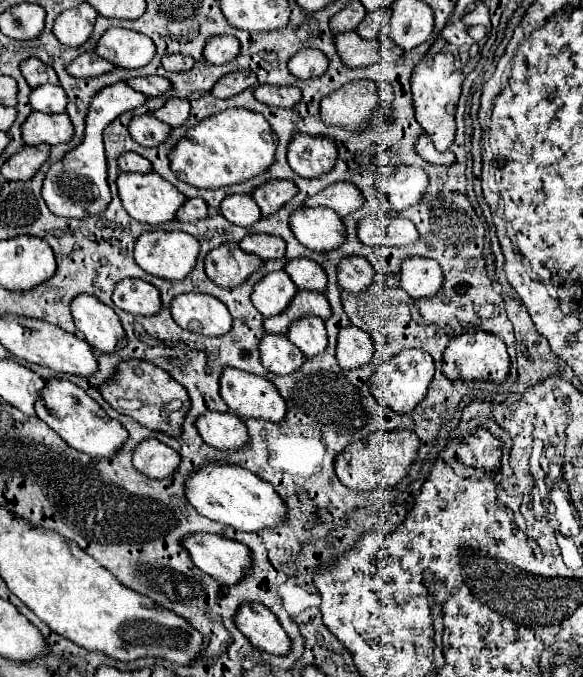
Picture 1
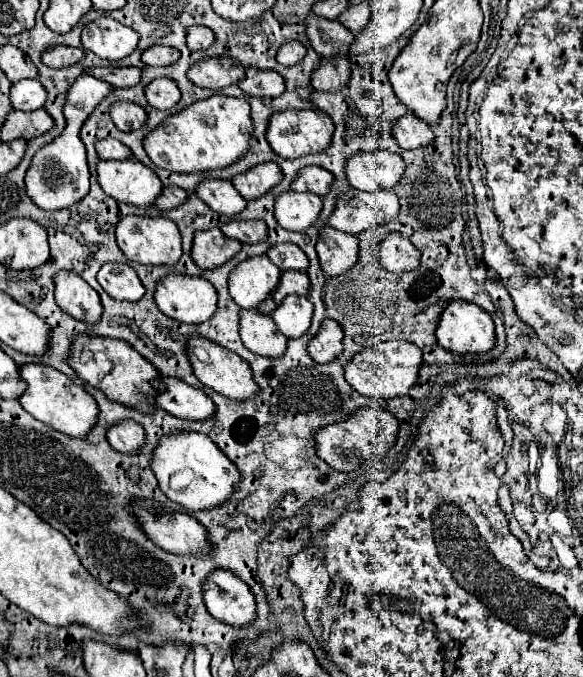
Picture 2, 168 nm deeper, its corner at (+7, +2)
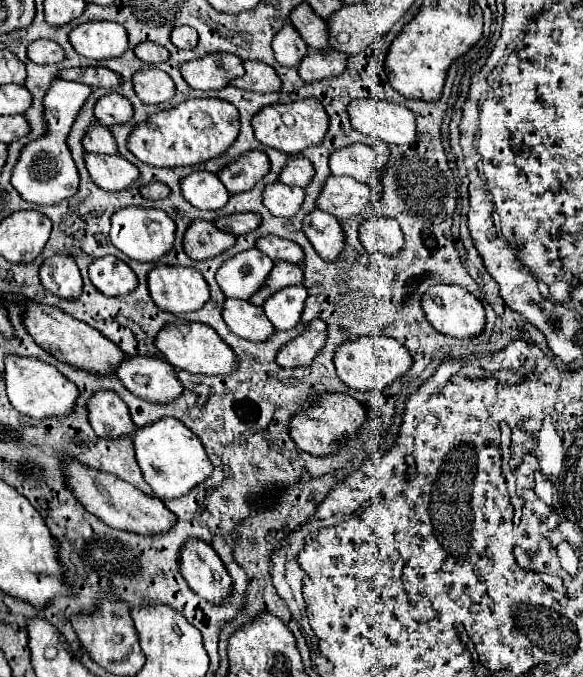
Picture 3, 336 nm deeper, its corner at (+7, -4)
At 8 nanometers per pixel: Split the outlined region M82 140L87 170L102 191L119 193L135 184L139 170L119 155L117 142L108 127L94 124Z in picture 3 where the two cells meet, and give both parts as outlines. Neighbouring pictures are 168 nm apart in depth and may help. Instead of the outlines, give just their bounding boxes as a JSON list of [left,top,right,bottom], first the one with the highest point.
[[83,123,118,155],[85,153,140,192]]

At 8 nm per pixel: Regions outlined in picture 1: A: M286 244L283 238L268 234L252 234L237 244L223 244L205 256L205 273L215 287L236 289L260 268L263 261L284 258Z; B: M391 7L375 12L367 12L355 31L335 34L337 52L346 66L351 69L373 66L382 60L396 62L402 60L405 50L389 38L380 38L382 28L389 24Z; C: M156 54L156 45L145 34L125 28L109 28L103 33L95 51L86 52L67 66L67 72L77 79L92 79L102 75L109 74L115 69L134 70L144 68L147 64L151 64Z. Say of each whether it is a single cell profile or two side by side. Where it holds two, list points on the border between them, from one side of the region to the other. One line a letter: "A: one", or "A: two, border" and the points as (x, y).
A: two, border (238, 247), (247, 253), (257, 255), (262, 261)
B: two, border (355, 30), (361, 37), (366, 39), (379, 39)
C: two, border (95, 51), (97, 55), (109, 60), (117, 68)

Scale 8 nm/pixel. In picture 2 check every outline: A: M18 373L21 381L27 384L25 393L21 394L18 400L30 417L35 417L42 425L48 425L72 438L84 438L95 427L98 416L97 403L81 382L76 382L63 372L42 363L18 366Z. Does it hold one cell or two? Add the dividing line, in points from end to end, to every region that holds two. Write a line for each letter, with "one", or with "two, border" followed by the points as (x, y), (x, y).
A: one

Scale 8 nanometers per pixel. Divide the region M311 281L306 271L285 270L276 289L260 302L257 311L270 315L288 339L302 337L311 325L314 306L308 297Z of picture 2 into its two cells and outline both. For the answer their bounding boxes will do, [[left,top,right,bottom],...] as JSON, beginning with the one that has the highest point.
[[256,269,311,315],[270,295,314,339]]

